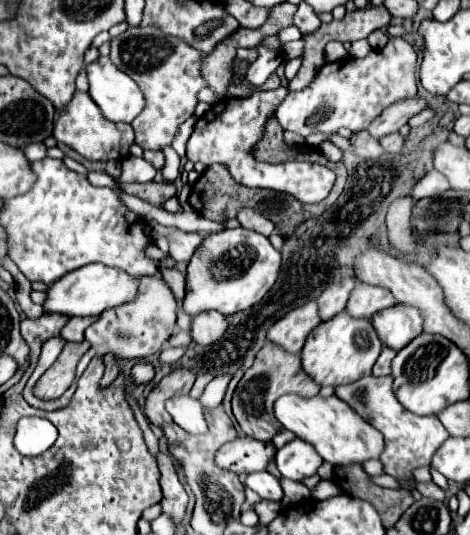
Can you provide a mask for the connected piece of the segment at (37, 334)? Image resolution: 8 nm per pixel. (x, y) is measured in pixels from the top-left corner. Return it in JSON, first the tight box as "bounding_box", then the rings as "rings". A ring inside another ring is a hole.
{"bounding_box":[21,313,71,375],"rings":[[[43,313],[37,319],[23,319],[21,321],[21,335],[31,349],[31,367],[27,369],[25,375],[31,375],[33,365],[35,365],[35,357],[39,357],[41,343],[49,337],[61,335],[61,329],[67,325],[69,319],[71,317],[65,317],[65,315],[59,315],[59,313]]]}

